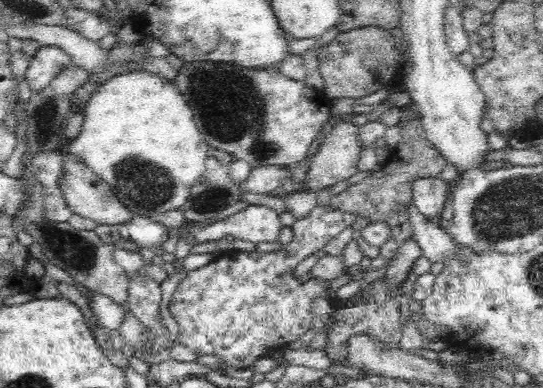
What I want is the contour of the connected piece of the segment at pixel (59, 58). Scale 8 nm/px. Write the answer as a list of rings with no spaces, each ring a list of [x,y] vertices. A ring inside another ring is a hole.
[[[40,46],[39,51],[32,57],[24,78],[29,83],[33,93],[39,93],[71,63],[71,56],[55,46]]]

